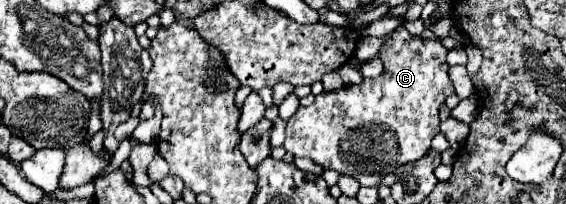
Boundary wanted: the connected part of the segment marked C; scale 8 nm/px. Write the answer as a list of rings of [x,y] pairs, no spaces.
[[[404,26],[396,28],[380,46],[384,64],[380,76],[364,78],[358,86],[322,92],[314,104],[296,110],[286,124],[286,152],[348,174],[362,186],[380,186],[386,174],[420,160],[430,150],[430,140],[440,132],[438,110],[454,94],[446,54],[440,40],[424,40],[412,36]]]

